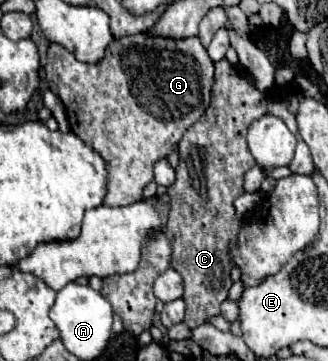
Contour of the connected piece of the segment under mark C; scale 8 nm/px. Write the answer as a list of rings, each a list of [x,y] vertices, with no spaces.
[[[228,60],[214,62],[214,84],[210,92],[210,104],[202,118],[186,130],[182,140],[178,142],[180,162],[176,166],[176,182],[168,188],[170,194],[170,216],[164,228],[166,238],[172,244],[172,268],[184,278],[184,302],[186,302],[186,318],[184,322],[194,330],[196,326],[208,322],[208,318],[220,314],[220,304],[226,300],[228,290],[232,286],[230,270],[232,256],[230,248],[238,240],[240,220],[236,220],[234,200],[244,194],[244,174],[256,164],[248,146],[246,146],[246,130],[248,126],[266,114],[266,96],[254,86],[252,80],[244,78],[236,68],[228,64]]]

